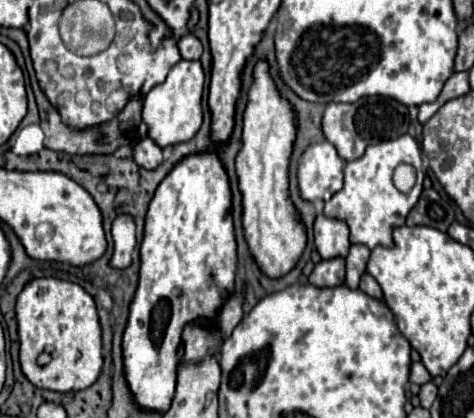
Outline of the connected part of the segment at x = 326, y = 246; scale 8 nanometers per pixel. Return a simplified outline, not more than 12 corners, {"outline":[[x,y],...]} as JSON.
{"outline":[[319,214],[317,252],[323,260],[347,256],[347,224]]}

